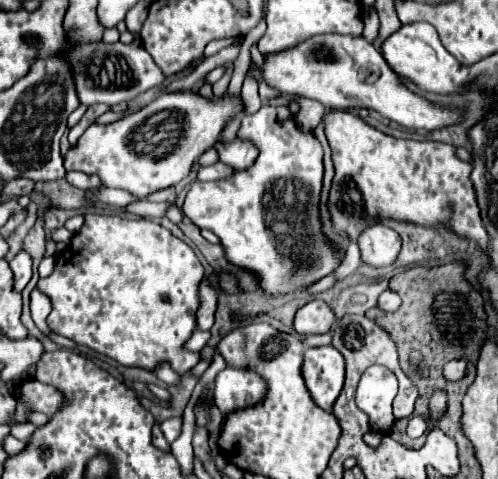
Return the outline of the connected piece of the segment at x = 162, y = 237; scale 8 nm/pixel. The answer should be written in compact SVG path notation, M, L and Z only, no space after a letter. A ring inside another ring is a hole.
M84 214L80 232L74 234L70 246L56 256L54 272L48 278L40 278L38 288L52 300L48 326L56 334L62 334L76 344L84 344L100 354L106 354L122 366L154 370L162 362L168 362L172 370L183 375L200 360L200 352L190 352L184 348L184 344L196 328L194 314L200 304L198 286L202 282L202 276L204 268L192 248L172 236L172 232L162 228L160 224L142 218L128 220L120 216Z

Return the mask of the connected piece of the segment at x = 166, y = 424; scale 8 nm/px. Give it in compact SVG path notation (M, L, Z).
M171 417L160 424L164 438L168 442L174 442L180 436L182 430L182 417Z

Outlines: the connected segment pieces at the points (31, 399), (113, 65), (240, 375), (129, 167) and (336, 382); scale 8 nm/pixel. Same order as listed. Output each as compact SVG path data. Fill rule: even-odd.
M38 380L22 382L22 400L18 402L16 420L26 422L28 410L44 412L46 416L54 416L62 406L62 396L54 392L52 386L46 386Z
M134 40L132 44L88 44L88 46L76 46L74 52L70 50L70 58L74 54L74 80L76 80L76 90L80 96L80 102L90 106L104 102L108 106L114 106L122 100L130 102L138 94L160 86L166 76L162 70L156 66L152 56L144 50L140 40Z
M226 366L214 380L214 404L222 416L260 404L266 398L266 382L250 368Z
M174 92L174 94L160 94L154 102L144 106L142 110L124 116L112 124L92 124L78 140L76 148L70 148L64 158L66 170L82 170L86 174L96 174L108 188L122 188L138 198L146 198L148 194L174 186L182 178L188 176L194 160L208 148L212 148L226 122L234 116L242 114L242 100L230 98L228 94L222 98L206 100L194 92Z
M334 346L308 348L302 376L314 402L324 410L332 410L344 384L344 358Z

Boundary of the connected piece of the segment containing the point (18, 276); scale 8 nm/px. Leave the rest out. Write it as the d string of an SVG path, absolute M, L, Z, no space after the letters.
M22 250L12 262L10 268L14 272L14 290L22 292L22 288L28 284L28 280L32 278L32 260L30 256Z

